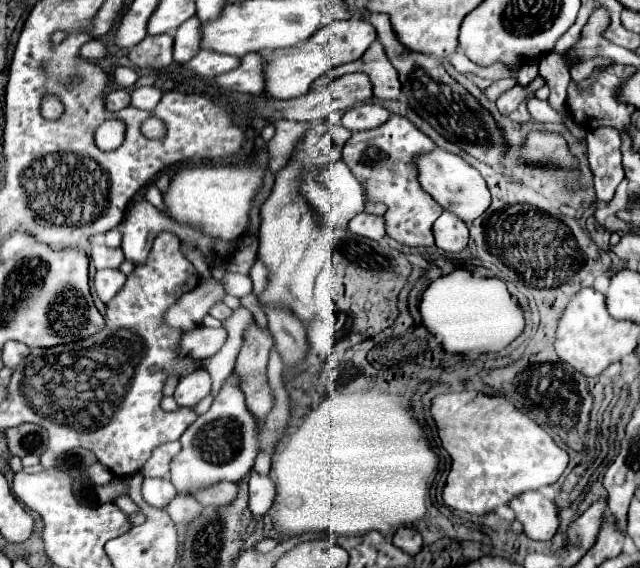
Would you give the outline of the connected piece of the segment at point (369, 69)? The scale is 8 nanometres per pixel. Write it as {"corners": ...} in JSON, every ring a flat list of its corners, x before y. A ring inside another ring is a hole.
{"corners":[[378,41,372,43,372,47,358,61,352,61,348,65,340,65,340,67,332,69,330,77,336,79,344,73,356,73,356,71,362,71,370,77,370,81,374,85,376,99,398,99,400,97,398,73,392,67,392,63,388,61,384,47]]}

